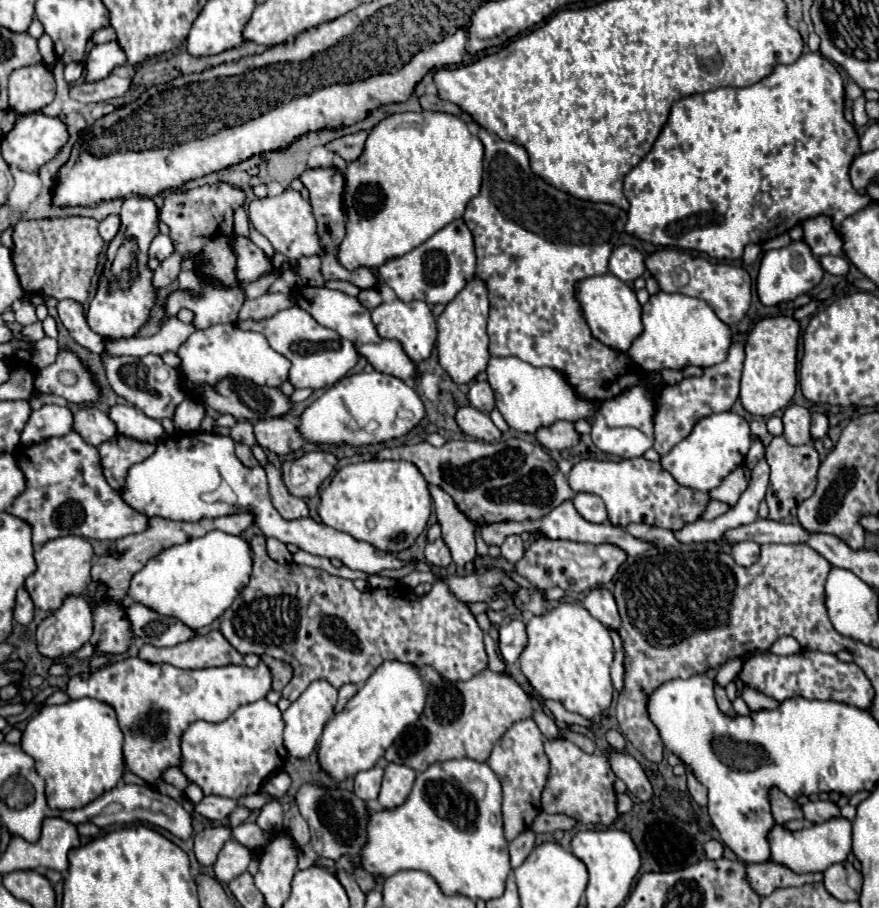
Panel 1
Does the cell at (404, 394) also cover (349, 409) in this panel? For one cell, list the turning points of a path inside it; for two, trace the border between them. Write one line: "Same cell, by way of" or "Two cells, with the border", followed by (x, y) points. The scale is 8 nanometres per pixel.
Same cell, by way of (375, 393)

